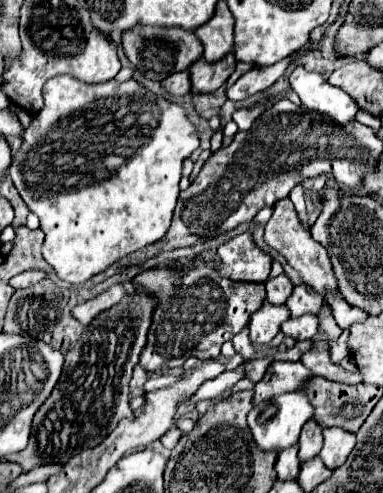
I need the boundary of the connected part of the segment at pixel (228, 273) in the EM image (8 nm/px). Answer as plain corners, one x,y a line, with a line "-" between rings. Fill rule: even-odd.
250,232
220,244
218,258
222,260
222,274
234,282
262,284
268,280
272,258
254,244

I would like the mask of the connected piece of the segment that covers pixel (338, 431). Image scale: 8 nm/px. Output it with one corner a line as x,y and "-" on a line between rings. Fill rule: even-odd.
326,428
324,430
324,448
320,452
322,462
330,468
336,470
338,466
342,466
348,458
348,454
352,452
352,448
356,446
356,436
342,430
342,428

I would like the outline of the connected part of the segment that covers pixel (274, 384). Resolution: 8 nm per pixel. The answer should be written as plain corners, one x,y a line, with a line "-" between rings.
274,362
268,368
266,376
254,388
256,392
254,404
260,404
282,392
296,392
310,378
312,378
312,372
300,362

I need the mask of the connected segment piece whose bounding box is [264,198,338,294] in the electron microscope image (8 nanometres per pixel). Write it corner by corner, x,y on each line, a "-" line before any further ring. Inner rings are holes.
284,198
280,202
276,202
274,206
274,214
270,218
270,222
266,224
266,234
264,234
264,240
274,248
278,250
286,260
288,264
302,276
302,280
312,286
314,290
322,292
324,294
324,288
332,288
336,294
338,294
338,288
336,288
336,278
334,278
334,272
332,272
332,264
330,264
330,258
326,254
326,250
312,240
312,234
308,230
302,228
296,212
294,212
294,204
290,202
290,198

